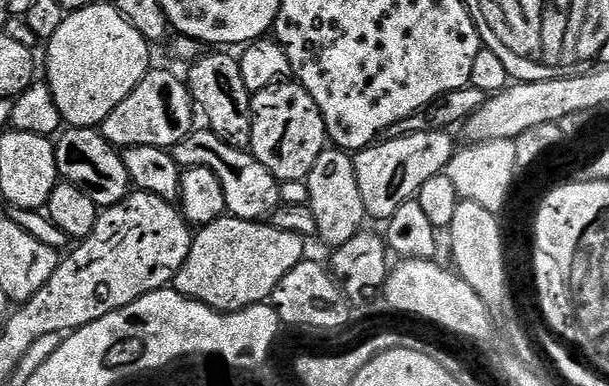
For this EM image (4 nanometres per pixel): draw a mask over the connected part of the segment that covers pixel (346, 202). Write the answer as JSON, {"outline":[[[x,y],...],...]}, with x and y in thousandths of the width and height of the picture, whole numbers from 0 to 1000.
{"outline":[[[539,378],[530,386],[527,409],[514,420],[514,440],[507,440],[502,461],[506,518],[519,567],[517,611],[539,632],[539,645],[548,648],[567,637],[573,617],[598,598],[606,562],[599,544],[599,523],[593,523],[593,490],[586,482],[583,420],[575,394],[562,383]]]}

